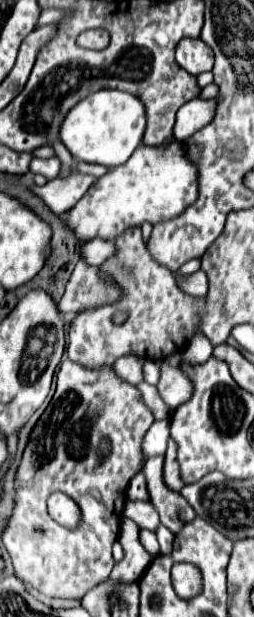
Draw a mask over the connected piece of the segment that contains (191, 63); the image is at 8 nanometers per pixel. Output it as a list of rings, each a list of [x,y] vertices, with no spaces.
[[[186,37],[176,47],[176,63],[196,77],[204,71],[212,71],[214,53],[208,45],[204,45],[202,39],[188,39]]]

